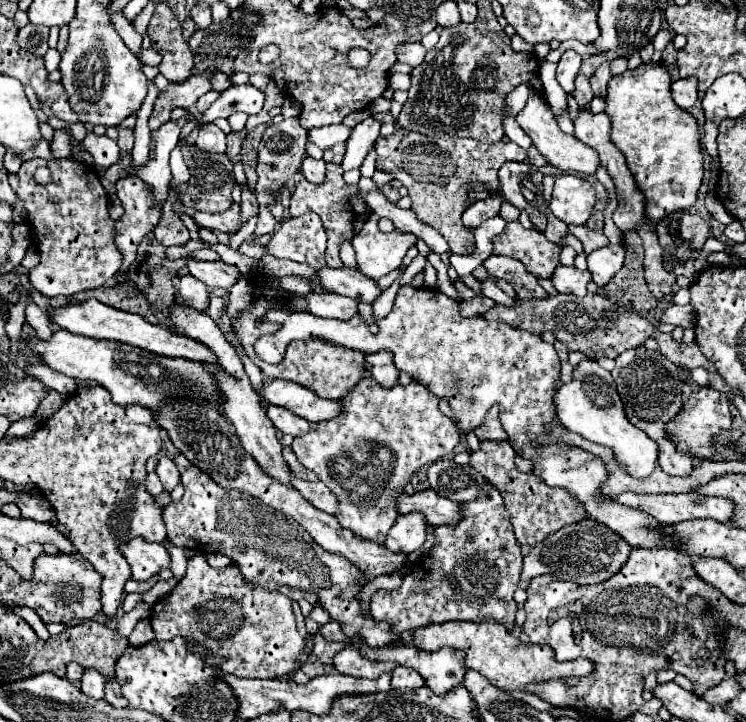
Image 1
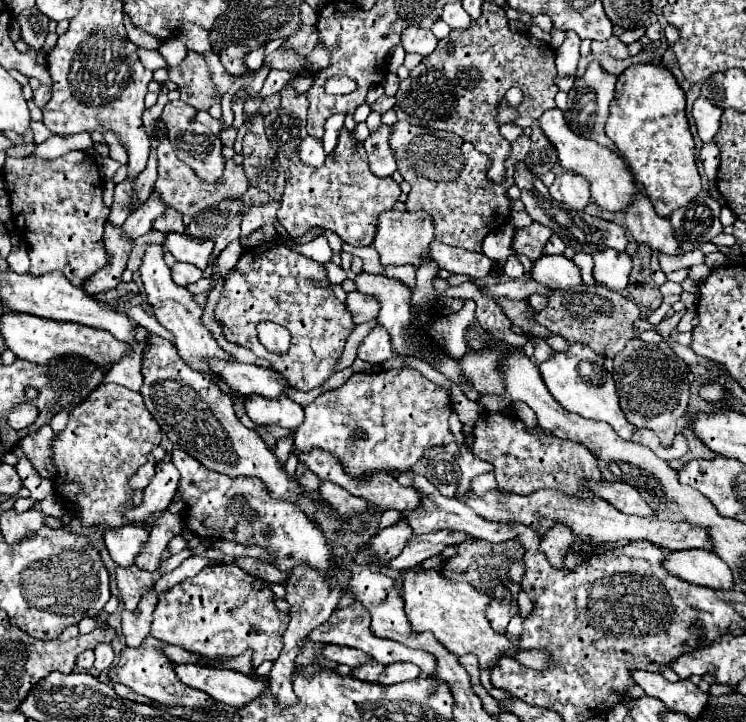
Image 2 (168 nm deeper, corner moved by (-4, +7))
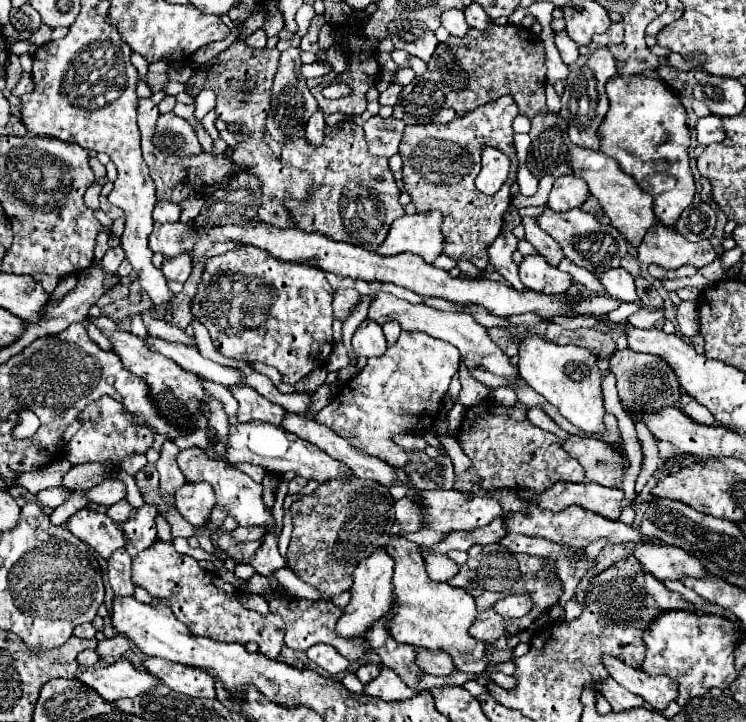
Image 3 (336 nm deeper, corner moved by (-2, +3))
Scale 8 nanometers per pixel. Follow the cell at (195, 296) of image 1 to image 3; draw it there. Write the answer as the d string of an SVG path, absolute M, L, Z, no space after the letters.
M177 255L177 257L165 257L161 267L165 279L185 283L191 275L191 255Z

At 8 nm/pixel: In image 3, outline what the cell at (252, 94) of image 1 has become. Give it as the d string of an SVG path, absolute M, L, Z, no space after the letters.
M317 61L317 63L311 63L311 65L303 65L301 67L301 75L305 75L305 79L309 79L309 77L323 77L323 75L331 73L331 69L333 67L329 63Z

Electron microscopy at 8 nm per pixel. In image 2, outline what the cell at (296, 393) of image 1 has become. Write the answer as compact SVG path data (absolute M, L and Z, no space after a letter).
M211 363L219 375L227 381L233 391L239 391L243 395L263 395L267 399L277 399L285 395L291 387L291 383L273 369L263 369L257 365L245 365L245 363Z

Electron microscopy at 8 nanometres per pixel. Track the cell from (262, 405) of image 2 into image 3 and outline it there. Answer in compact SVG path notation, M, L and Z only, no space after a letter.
M233 385L229 387L231 395L237 399L239 409L237 409L237 421L247 423L247 421L265 421L273 425L281 425L281 419L285 415L285 409L267 401L261 397L255 389L247 385Z

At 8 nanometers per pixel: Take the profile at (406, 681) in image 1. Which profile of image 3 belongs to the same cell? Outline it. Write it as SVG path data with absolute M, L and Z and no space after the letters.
M383 667L381 673L363 687L363 693L369 697L383 699L383 701L403 701L403 699L415 697L429 685L431 685L429 677L425 675L425 677L421 677L417 687L407 687L395 671L389 671L389 667Z

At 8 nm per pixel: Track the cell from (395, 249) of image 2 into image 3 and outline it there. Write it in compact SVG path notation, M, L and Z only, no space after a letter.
M437 211L403 215L395 219L387 239L377 249L379 255L399 255L415 253L421 255L427 263L433 263L443 253L443 233L441 233L441 215Z

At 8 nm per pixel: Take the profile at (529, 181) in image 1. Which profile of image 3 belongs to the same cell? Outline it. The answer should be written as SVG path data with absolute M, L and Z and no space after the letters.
M547 207L543 209L543 215L537 217L537 223L543 231L547 231L553 239L557 239L563 247L563 253L569 261L575 265L595 271L595 275L619 267L621 257L627 253L627 241L625 237L611 225L601 225L593 215L585 213L583 209L571 209L567 213L553 213Z

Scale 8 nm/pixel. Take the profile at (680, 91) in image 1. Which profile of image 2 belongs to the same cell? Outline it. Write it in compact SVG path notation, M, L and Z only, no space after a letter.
M705 97L695 99L693 103L693 117L695 117L695 125L699 129L699 137L703 143L711 143L713 135L719 129L719 119L721 119L723 109L711 105Z

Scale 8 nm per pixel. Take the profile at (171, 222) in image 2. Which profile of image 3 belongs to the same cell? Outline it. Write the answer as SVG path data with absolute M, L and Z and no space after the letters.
M159 201L153 211L153 219L157 223L175 223L179 221L179 215L181 215L181 207L171 201Z

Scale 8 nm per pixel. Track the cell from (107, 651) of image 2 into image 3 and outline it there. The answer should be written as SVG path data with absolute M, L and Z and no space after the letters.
M121 633L111 639L105 639L97 645L97 651L101 657L113 657L113 659L119 659L127 649L129 649L129 639Z

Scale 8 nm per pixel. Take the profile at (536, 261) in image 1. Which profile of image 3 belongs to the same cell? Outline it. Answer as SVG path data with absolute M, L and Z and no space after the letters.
M523 217L521 225L523 225L523 229L525 229L525 239L537 249L539 255L545 257L545 261L547 261L549 265L557 267L559 261L565 257L563 251L561 251L561 245L559 245L551 235L547 235L547 233L537 225L537 221L535 221L533 217Z

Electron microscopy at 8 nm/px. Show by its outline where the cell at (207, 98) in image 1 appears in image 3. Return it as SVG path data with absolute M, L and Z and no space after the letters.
M117 247L117 249L109 249L109 251L105 253L105 257L101 259L101 269L103 269L107 275L115 275L119 263L123 261L123 257L125 257L125 253L123 253L121 247Z

